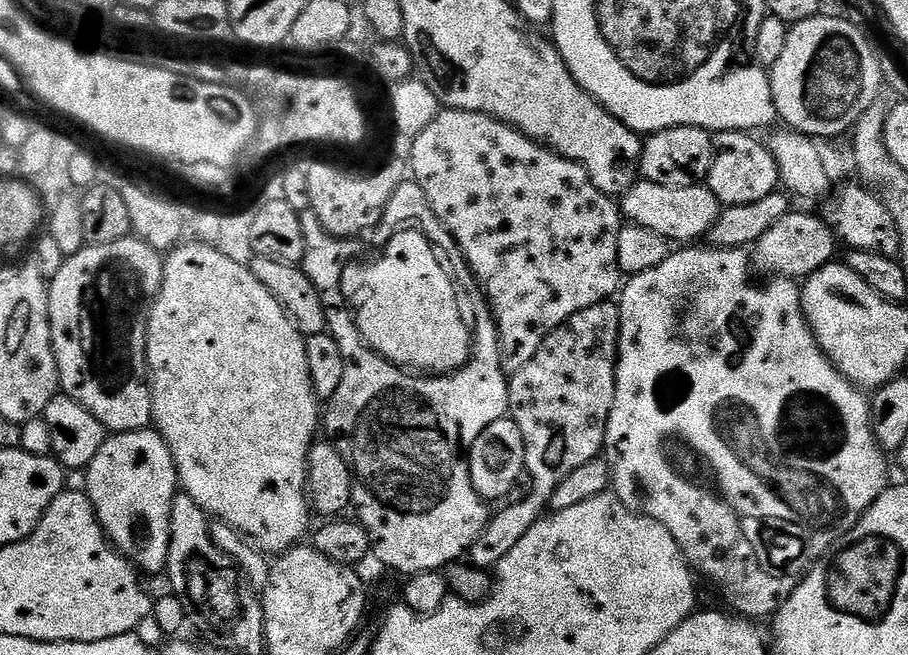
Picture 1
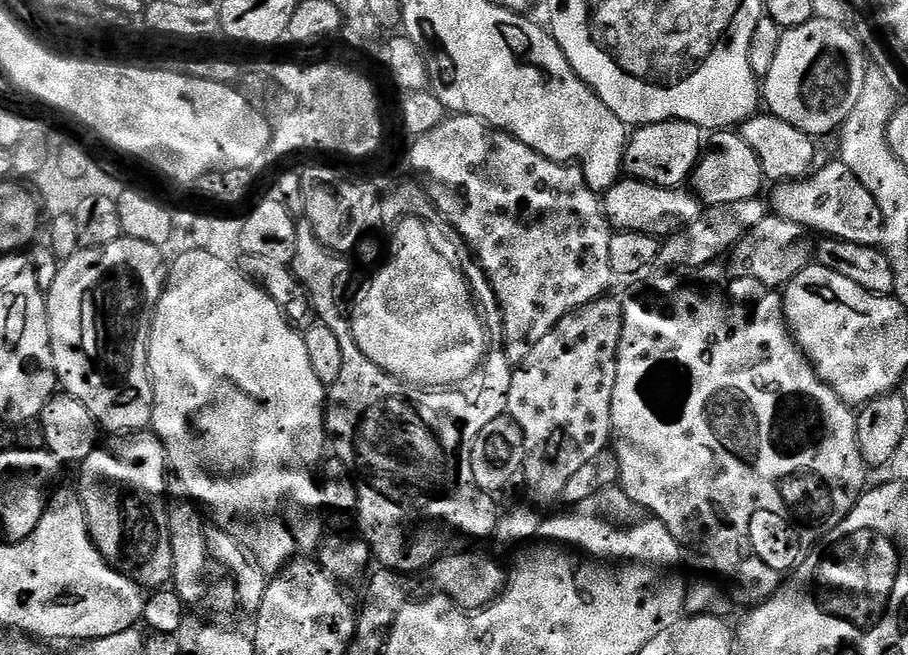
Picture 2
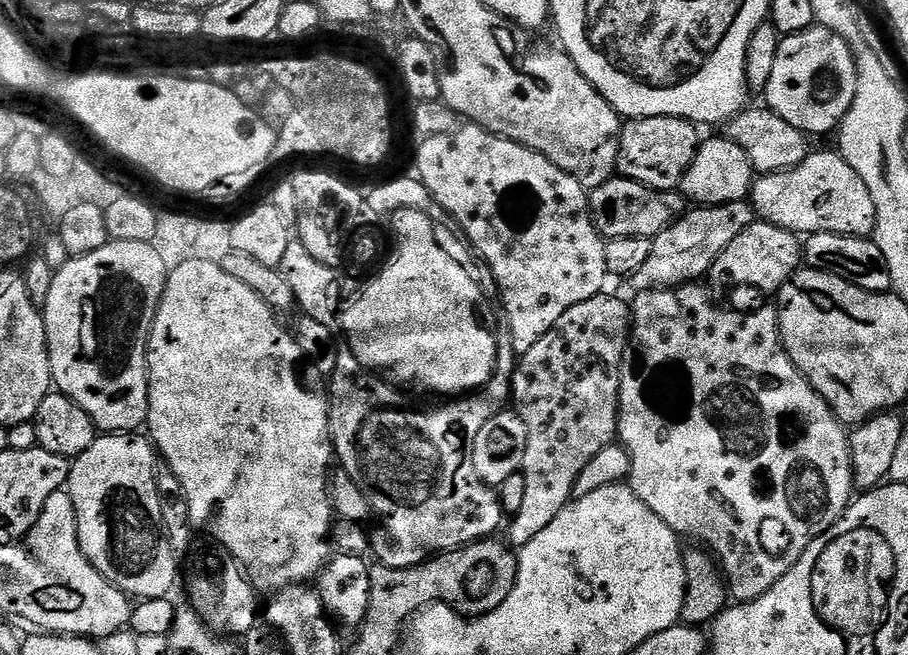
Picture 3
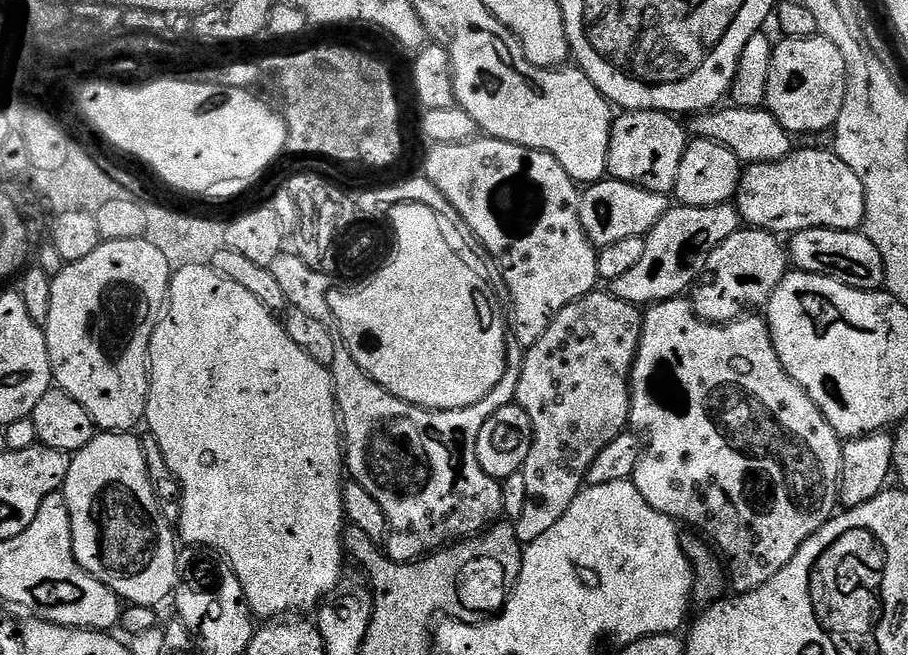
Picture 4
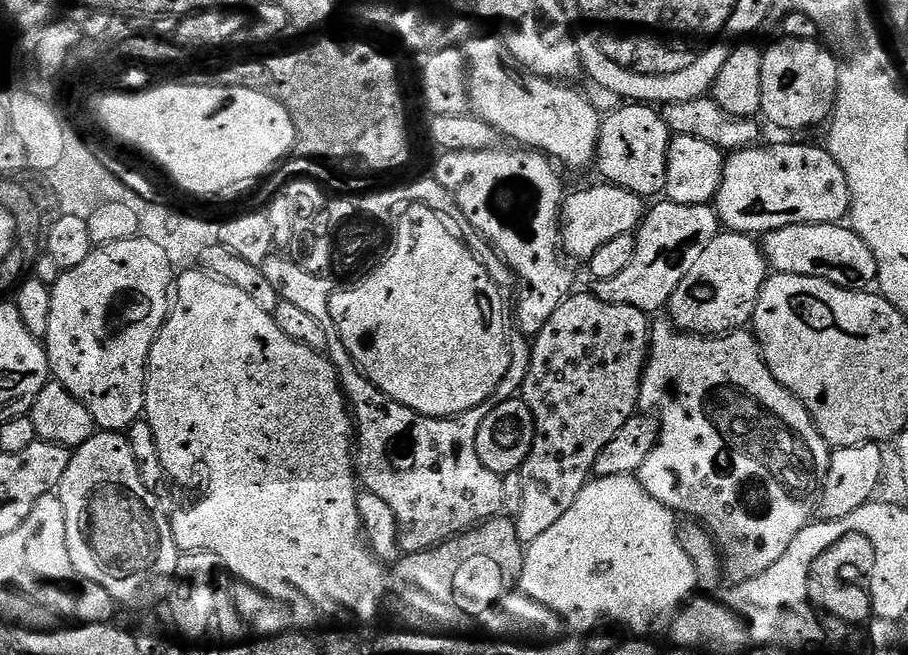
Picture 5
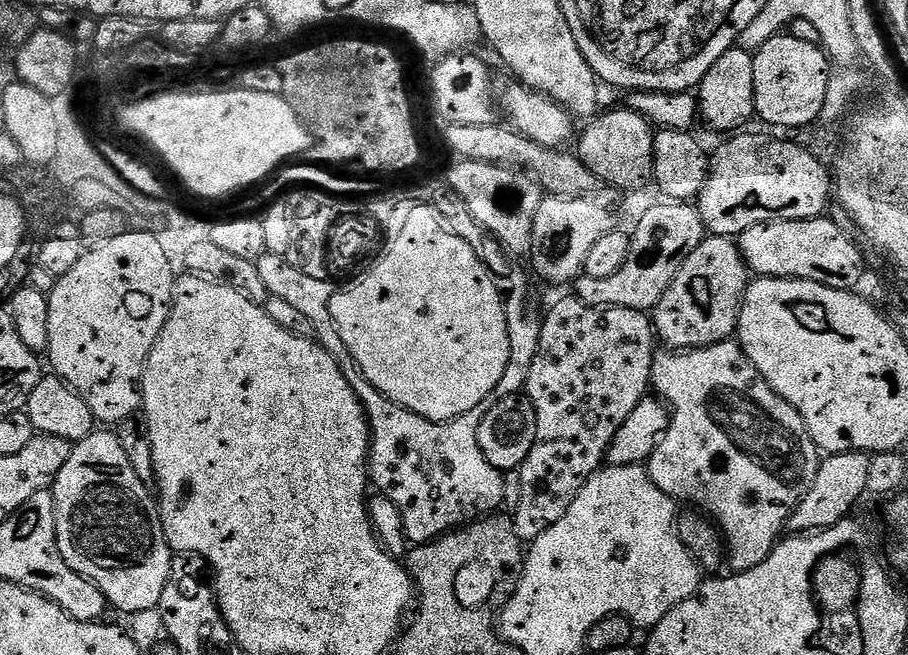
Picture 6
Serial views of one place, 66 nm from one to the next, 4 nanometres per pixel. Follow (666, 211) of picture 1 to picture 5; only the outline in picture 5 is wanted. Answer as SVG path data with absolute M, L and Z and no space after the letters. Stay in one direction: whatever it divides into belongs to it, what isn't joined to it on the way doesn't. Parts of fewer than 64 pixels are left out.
M607 182L599 183L593 188L584 188L573 196L571 193L560 209L562 248L573 261L586 262L592 257L594 250L606 246L610 238L618 238L618 234L627 232L635 233L646 215L645 197L635 196L632 192L624 188L615 188Z

